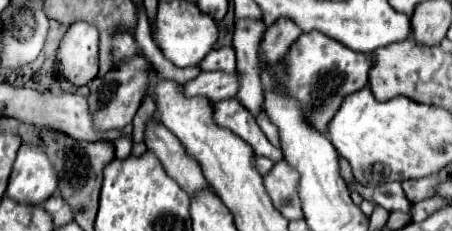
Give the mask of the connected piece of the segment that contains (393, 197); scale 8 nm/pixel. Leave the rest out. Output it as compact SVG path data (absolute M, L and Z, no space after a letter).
M354 180L352 184L348 184L348 188L352 192L358 192L364 200L374 200L376 204L380 204L388 212L394 212L394 210L410 212L412 202L406 198L400 182L390 182L390 184L384 184L384 186L378 186L378 188L368 188L368 186L362 186Z

